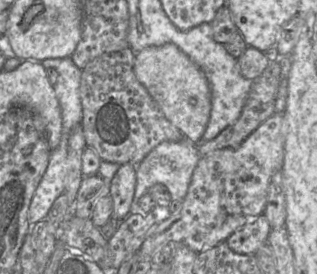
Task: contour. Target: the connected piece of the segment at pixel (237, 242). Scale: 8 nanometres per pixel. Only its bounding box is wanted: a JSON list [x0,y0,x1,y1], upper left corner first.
[225,214,271,255]

